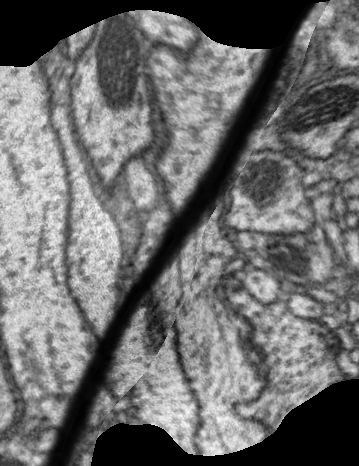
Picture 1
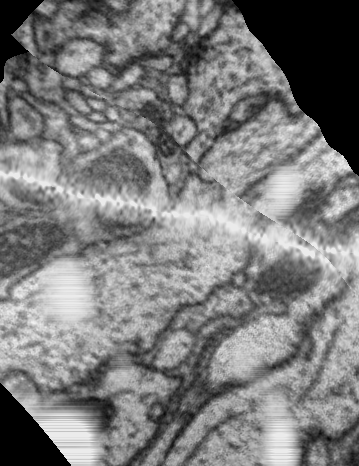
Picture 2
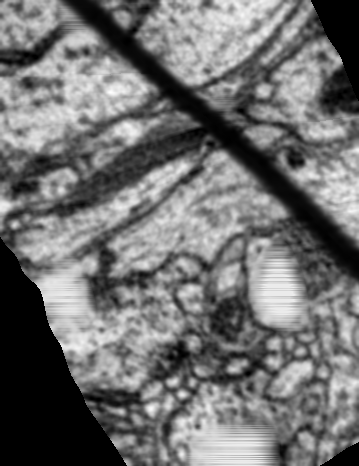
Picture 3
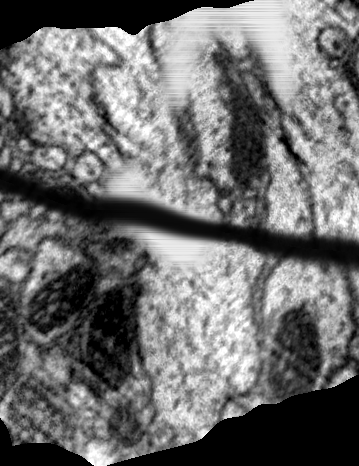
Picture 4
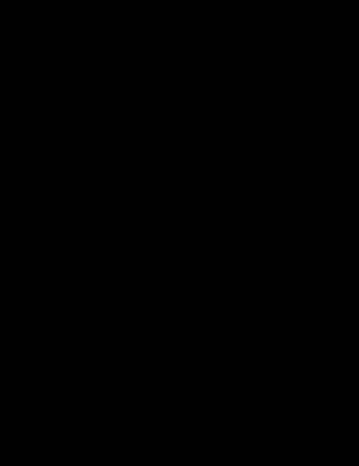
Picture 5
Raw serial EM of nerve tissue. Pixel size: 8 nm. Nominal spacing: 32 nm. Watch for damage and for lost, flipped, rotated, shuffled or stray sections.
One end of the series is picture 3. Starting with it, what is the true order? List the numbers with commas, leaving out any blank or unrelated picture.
3, 2, 4, 1

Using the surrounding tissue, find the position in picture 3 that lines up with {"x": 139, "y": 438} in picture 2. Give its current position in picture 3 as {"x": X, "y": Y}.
{"x": 286, "y": 69}

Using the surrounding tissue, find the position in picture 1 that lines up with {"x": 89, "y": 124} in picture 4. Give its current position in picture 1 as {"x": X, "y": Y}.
{"x": 259, "y": 331}

